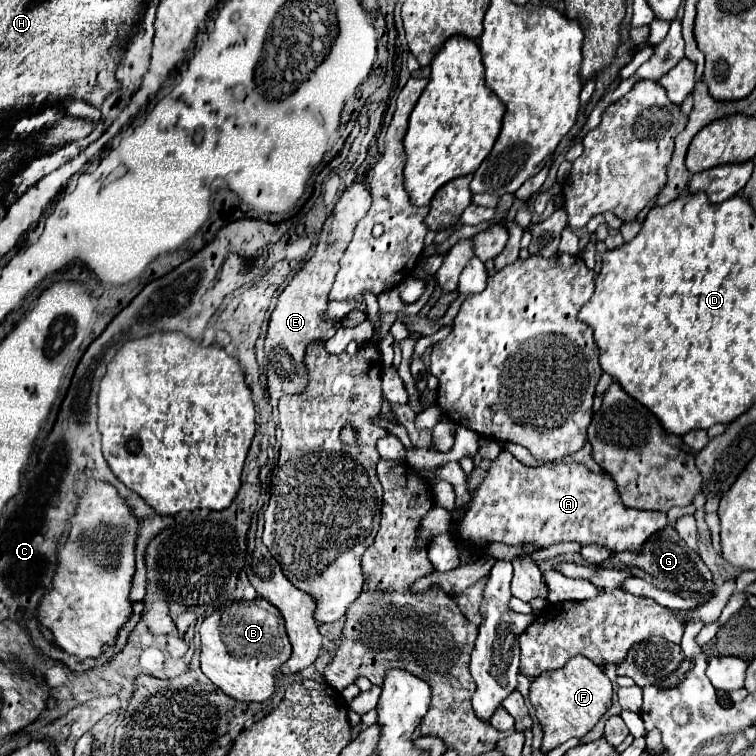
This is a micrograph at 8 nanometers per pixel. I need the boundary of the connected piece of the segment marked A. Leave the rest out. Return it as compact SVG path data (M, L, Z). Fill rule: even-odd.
M508 450L498 456L484 482L472 492L470 508L458 524L458 542L482 550L490 542L522 544L534 542L548 548L556 542L602 544L616 552L638 550L650 534L664 528L664 512L626 508L610 474L590 472L584 464L548 462L540 468L520 464Z

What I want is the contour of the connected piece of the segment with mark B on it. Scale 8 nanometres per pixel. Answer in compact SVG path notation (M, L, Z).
M256 598L252 602L240 602L226 610L218 610L210 614L202 626L200 626L200 638L202 638L202 654L200 654L200 668L210 678L210 682L226 692L228 696L240 700L240 702L264 702L274 694L274 682L278 668L290 658L292 646L288 642L284 620L278 608L274 608L264 598Z

